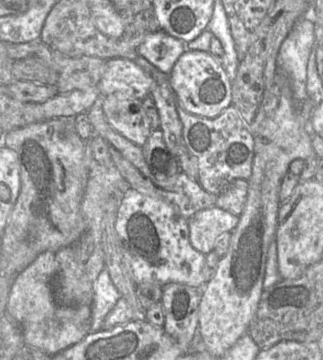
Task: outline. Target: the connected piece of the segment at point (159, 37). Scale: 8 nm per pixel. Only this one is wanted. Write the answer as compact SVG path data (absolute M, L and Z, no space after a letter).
M158 29L148 34L137 52L161 72L169 75L174 64L185 50L209 51L213 33L205 29L197 38L187 43Z

